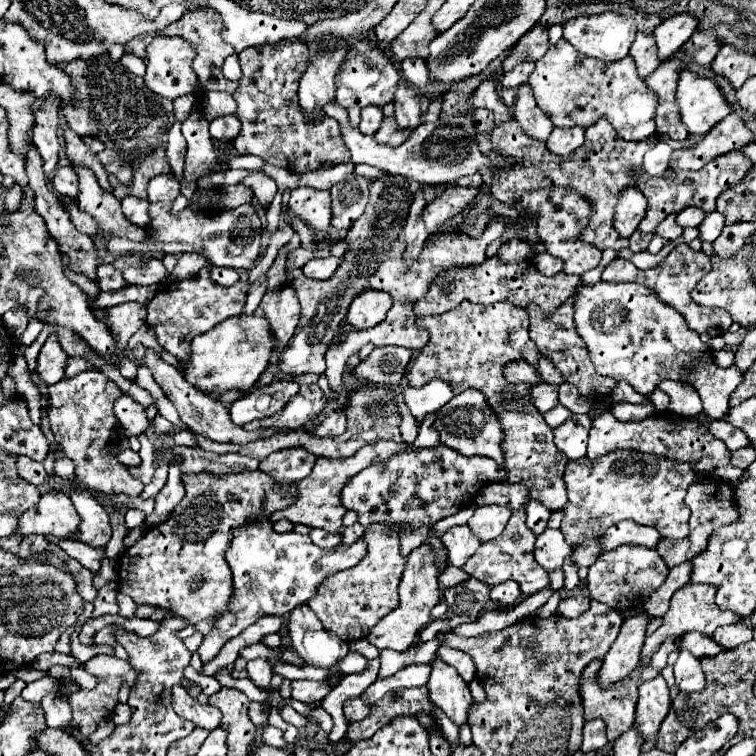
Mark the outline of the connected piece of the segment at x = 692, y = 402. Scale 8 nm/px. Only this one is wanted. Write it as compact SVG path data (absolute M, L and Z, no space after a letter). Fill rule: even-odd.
M663 380L659 388L671 398L669 410L677 412L679 416L697 416L703 412L701 398L691 384L681 384L675 380Z

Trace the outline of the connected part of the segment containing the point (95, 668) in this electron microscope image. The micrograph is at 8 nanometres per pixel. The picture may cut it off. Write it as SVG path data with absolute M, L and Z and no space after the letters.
M97 654L97 656L93 656L91 660L87 660L87 662L85 662L85 670L91 672L91 674L99 680L99 684L97 684L97 688L91 690L91 692L81 690L81 692L71 694L71 696L69 696L69 704L71 704L71 708L73 708L73 722L81 728L81 734L89 736L91 732L95 732L97 722L99 722L101 718L111 716L115 704L119 702L117 696L119 696L121 684L127 684L129 688L133 688L133 684L137 684L137 670L133 670L133 666L127 664L125 660L119 660L119 658L115 658L115 656L105 656L105 654Z

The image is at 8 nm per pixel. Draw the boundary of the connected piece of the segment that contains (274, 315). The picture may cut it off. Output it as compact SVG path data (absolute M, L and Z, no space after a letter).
M285 284L279 290L267 290L259 308L263 308L265 316L269 318L271 330L279 340L279 344L285 346L293 336L301 316L301 306L295 290L289 284Z

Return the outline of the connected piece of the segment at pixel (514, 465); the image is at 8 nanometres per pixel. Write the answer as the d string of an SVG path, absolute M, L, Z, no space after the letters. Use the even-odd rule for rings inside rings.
M465 300L457 308L441 316L423 316L417 320L417 324L429 330L431 340L409 368L409 386L421 388L433 378L441 378L451 386L453 394L461 394L469 388L483 392L487 404L493 408L505 432L505 440L501 442L501 446L505 452L505 468L509 470L507 482L525 484L533 500L541 502L551 512L561 510L567 504L563 472L569 458L555 448L553 430L549 428L549 424L545 424L541 412L531 402L527 402L531 400L529 390L533 384L513 384L507 382L503 374L503 368L509 362L525 360L537 370L542 382L552 385L565 382L561 372L557 372L557 368L553 368L553 364L537 352L535 342L529 338L527 312L509 302L483 306Z

